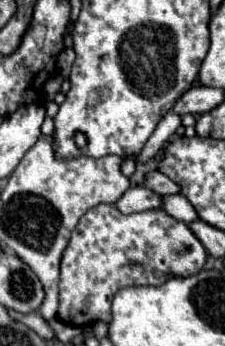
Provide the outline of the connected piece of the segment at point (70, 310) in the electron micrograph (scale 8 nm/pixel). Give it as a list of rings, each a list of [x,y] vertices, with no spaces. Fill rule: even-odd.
[[[99,204],[91,208],[85,216],[81,216],[79,224],[71,232],[69,246],[63,252],[61,260],[61,282],[59,282],[59,314],[67,324],[73,326],[89,326],[97,320],[111,320],[111,300],[115,292],[123,286],[135,284],[163,284],[171,276],[193,276],[205,266],[207,252],[203,244],[195,238],[185,222],[177,222],[167,216],[163,210],[157,212],[137,212],[137,214],[121,214],[113,204]]]

